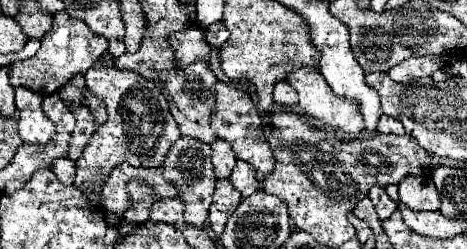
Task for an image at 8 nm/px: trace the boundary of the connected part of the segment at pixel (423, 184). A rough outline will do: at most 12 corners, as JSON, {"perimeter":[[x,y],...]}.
{"perimeter":[[427,175],[405,177],[399,201],[413,211],[437,211],[439,193]]}

